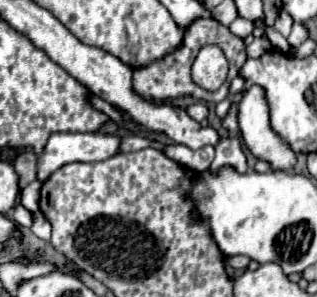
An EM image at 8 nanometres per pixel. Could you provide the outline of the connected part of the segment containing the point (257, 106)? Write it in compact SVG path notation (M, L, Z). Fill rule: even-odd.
M250 88L240 102L238 110L240 132L246 146L260 160L268 160L272 168L288 170L296 162L296 154L274 136L268 122L266 98L262 96L262 88Z

